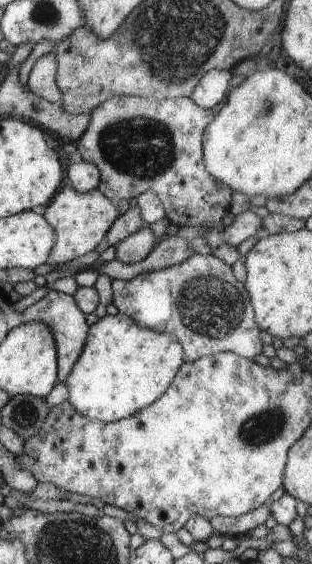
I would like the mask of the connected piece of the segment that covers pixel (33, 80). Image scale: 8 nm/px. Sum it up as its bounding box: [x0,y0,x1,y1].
[27,49,62,104]

